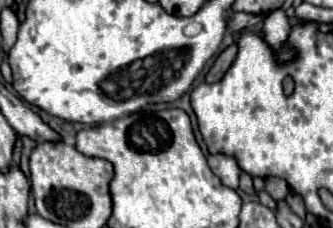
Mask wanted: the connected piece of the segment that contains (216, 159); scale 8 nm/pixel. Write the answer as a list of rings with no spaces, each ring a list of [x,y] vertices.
[[[214,154],[208,156],[208,166],[210,170],[220,178],[220,182],[228,188],[238,188],[238,176],[240,176],[240,166],[236,164],[234,158],[230,156],[222,156],[222,154]]]

